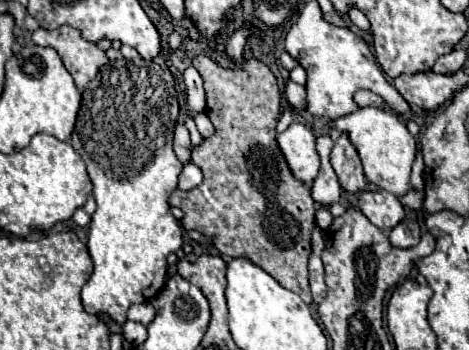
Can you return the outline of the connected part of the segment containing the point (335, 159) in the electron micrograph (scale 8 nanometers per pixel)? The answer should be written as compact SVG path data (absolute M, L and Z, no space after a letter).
M342 133L338 137L338 141L332 147L330 159L332 159L332 167L340 179L340 187L350 193L360 193L366 185L366 177L364 177L364 169L362 169L358 151L352 145L348 133Z

